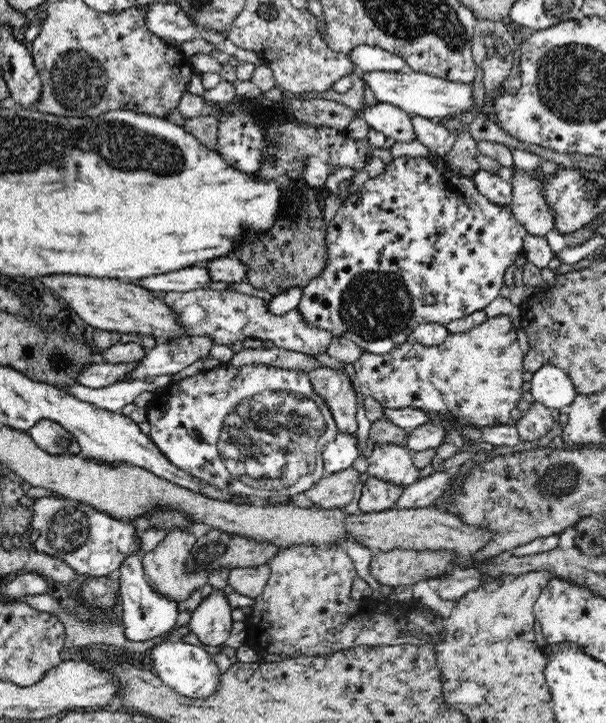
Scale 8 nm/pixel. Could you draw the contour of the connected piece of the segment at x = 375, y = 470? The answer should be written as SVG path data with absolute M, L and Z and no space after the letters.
M395 444L375 445L368 458L367 472L370 477L396 484L404 490L420 478L419 468L413 463L412 455L408 447Z

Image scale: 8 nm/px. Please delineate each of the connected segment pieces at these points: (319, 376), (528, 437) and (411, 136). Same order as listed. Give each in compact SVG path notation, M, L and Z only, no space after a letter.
M318 368L308 373L312 389L328 405L338 433L358 434L356 422L356 392L350 385L348 376L341 370Z
M526 399L522 406L524 406L524 416L515 424L521 440L530 442L546 436L556 421L552 417L552 410L531 399Z
M379 101L372 105L365 104L361 110L355 111L355 119L364 120L370 129L398 142L417 140L411 118L404 110Z

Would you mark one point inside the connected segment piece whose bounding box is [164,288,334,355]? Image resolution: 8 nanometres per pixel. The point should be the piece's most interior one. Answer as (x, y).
(226, 317)

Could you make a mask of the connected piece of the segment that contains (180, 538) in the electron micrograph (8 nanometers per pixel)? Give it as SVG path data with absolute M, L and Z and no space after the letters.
M174 529L164 537L164 540L154 550L141 554L145 576L150 586L159 596L172 600L177 604L185 602L191 597L193 592L200 591L208 584L210 576L219 570L206 568L200 571L189 572L187 562L192 560L191 556L197 544L197 538L192 531Z

